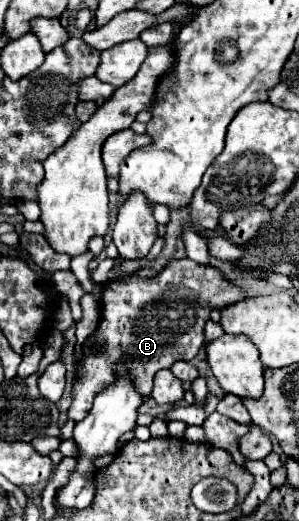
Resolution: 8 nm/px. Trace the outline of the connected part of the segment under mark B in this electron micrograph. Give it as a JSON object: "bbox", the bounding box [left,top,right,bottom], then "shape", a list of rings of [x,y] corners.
{"bbox":[68,258,246,422],"shape":[[[190,258],[170,260],[154,278],[140,278],[138,272],[132,272],[104,284],[98,302],[98,328],[86,338],[86,342],[96,342],[96,354],[84,356],[76,366],[68,420],[80,422],[88,414],[92,398],[116,382],[114,370],[118,364],[128,368],[136,392],[148,400],[158,370],[170,368],[178,360],[192,360],[204,346],[204,324],[210,318],[210,310],[202,312],[198,306],[194,310],[194,300],[206,304],[206,308],[220,308],[224,302],[238,302],[244,296],[246,290],[226,280],[218,268],[198,264]]]}

